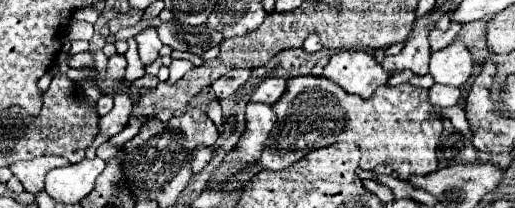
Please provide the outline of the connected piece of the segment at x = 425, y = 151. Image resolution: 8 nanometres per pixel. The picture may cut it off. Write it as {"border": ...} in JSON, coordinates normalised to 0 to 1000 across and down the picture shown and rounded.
{"border":[[[575,365],[555,394],[555,442],[548,471],[528,500],[528,529],[540,548],[540,606],[532,606],[532,644],[520,644],[517,702],[501,760],[478,808],[520,808],[520,817],[551,817],[579,779],[606,721],[621,721],[625,702],[641,702],[649,683],[687,683],[699,702],[703,798],[715,817],[730,817],[734,798],[757,798],[777,865],[792,846],[823,846],[847,817],[847,692],[858,635],[858,567],[831,490],[831,433],[808,423],[800,404],[777,413],[738,413],[722,471],[695,471],[691,452],[672,452],[672,433],[637,394],[637,375],[621,365]]]}

